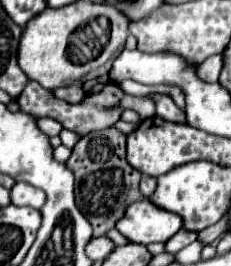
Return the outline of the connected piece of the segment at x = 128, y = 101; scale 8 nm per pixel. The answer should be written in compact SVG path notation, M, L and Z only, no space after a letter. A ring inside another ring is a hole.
M31 81L23 93L19 95L19 107L23 113L29 113L33 117L51 117L55 121L59 121L65 129L77 133L77 135L87 135L95 129L105 129L105 127L113 127L113 123L117 123L121 119L121 113L125 109L135 109L143 119L149 119L155 115L155 103L153 99L149 97L133 97L133 95L127 95L117 83L107 83L103 87L103 91L99 93L91 93L91 95L85 95L81 103L67 103L67 101L61 101L57 97L53 97L51 91L43 89L37 81Z

